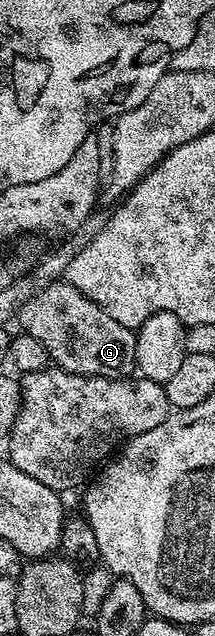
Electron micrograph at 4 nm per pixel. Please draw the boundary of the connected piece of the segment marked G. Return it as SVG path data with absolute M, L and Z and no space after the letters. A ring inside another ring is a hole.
M59 280L36 290L27 302L18 308L16 322L28 336L40 340L50 354L53 365L60 370L84 376L104 376L105 378L125 378L136 370L136 334L131 327L120 324L120 320L112 320L104 308L100 308L88 296L84 296L72 283Z

